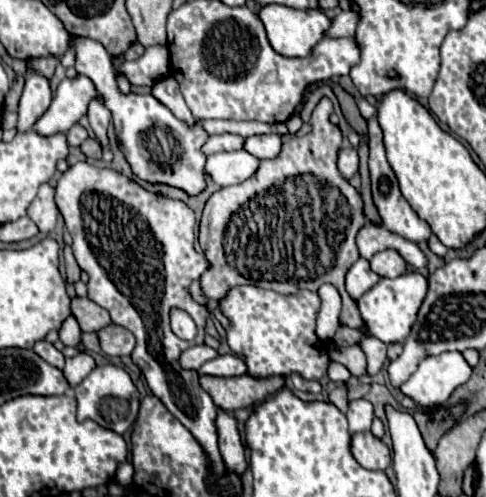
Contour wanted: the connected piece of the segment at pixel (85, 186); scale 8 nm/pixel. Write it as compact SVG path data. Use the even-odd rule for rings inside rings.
M76 163L66 173L62 173L62 177L56 185L56 205L64 217L66 229L72 235L74 257L76 257L80 269L86 271L90 277L88 279L88 299L92 299L94 303L104 307L116 325L126 327L136 337L132 361L144 373L152 393L168 407L168 411L206 449L208 457L212 459L212 479L220 477L226 471L226 467L230 471L242 475L246 469L246 461L244 461L244 447L242 447L240 433L238 433L238 421L228 411L218 409L218 415L216 415L218 433L216 433L216 429L214 429L216 405L212 403L210 395L200 387L198 373L186 371L178 361L182 351L186 351L192 345L204 343L204 325L206 325L206 317L208 317L208 309L204 305L198 305L190 297L190 291L188 291L190 283L194 279L198 279L208 269L206 257L198 255L194 251L194 225L196 225L194 211L184 201L146 191L144 187L140 187L136 181L132 181L130 177L126 177L120 171L114 171L108 167L94 167L90 163ZM172 307L184 309L198 325L198 335L194 341L182 341L172 333L170 321L168 321L168 311Z

